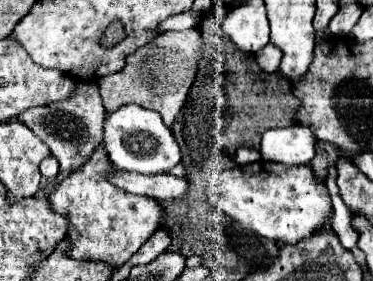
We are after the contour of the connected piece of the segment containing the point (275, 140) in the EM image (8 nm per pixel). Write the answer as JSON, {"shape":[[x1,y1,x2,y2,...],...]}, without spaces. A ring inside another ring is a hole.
{"shape":[[288,126,266,130,260,142,262,160,286,166,310,164,310,158,314,158,314,142,316,138,310,126]]}

